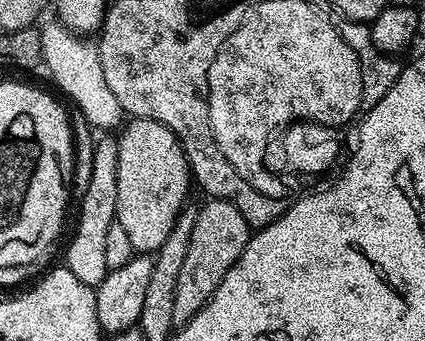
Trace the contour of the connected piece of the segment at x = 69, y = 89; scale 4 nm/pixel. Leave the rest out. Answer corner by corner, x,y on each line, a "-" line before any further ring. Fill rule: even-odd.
53,22
47,29
39,32
41,50
43,51
42,67
51,71
55,84
75,103
74,107
85,114
87,123
92,129
120,127
119,119
125,113
121,102
113,98
109,86
105,86
105,74
101,74
99,50
90,39
76,34
60,22
-
119,124
119,125
118,125

